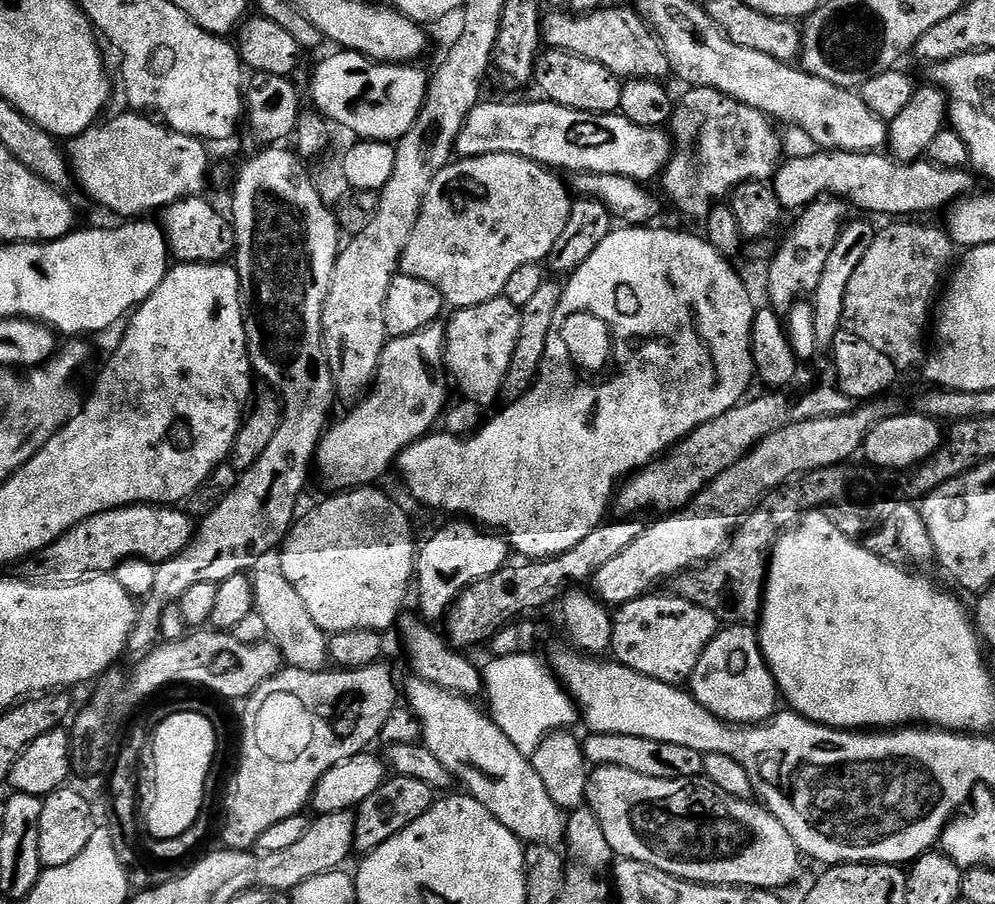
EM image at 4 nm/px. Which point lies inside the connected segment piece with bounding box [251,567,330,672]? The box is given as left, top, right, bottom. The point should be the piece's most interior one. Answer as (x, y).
(302, 644)

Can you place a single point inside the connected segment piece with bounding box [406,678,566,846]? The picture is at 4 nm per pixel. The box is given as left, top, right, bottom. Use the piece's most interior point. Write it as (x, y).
(466, 741)

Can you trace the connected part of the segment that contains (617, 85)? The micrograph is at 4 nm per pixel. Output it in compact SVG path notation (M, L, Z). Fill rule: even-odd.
M557 48L541 51L536 62L534 84L540 87L539 95L543 99L595 116L615 113L622 102L621 77L615 76L598 62L590 62L590 58L578 58Z

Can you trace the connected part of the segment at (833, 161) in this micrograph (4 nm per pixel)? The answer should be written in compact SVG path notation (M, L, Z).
M816 150L813 153L813 156L785 159L776 169L774 191L781 209L803 210L821 198L843 198L845 201L852 200L853 206L861 208L864 214L877 212L880 216L892 216L888 218L920 218L923 212L939 204L947 205L971 193L977 180L971 171L943 168L930 163L927 158L901 164L899 160L892 159L891 155L880 152Z

